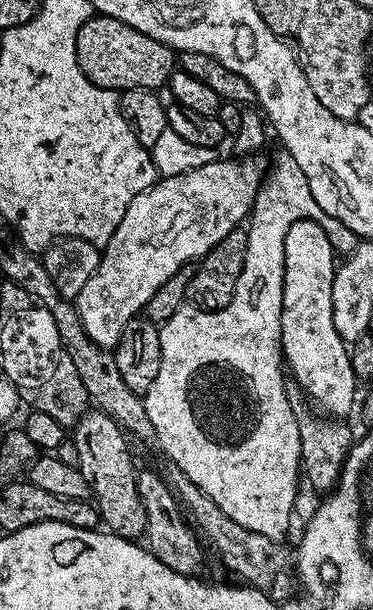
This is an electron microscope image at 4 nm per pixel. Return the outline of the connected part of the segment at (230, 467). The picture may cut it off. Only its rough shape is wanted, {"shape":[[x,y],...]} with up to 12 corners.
{"shape":[[279,150],[232,301],[159,326],[154,439],[275,541],[302,465],[282,357],[284,241],[328,217]]}

